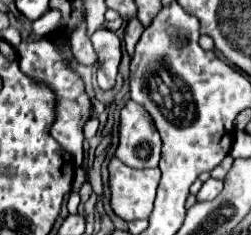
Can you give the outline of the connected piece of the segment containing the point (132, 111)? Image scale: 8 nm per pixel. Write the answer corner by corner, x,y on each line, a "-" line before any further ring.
133,101
121,109
117,157
135,169
157,167
161,155
161,139
147,111

